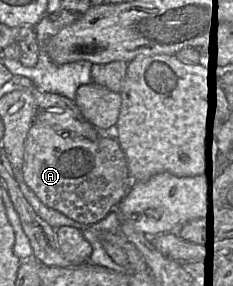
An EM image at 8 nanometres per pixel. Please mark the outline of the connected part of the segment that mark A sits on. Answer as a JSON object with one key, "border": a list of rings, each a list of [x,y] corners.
{"border":[[[36,120],[27,134],[21,172],[26,185],[44,205],[82,225],[92,225],[115,210],[131,184],[126,174],[124,153],[115,137],[93,140],[63,135]]]}

